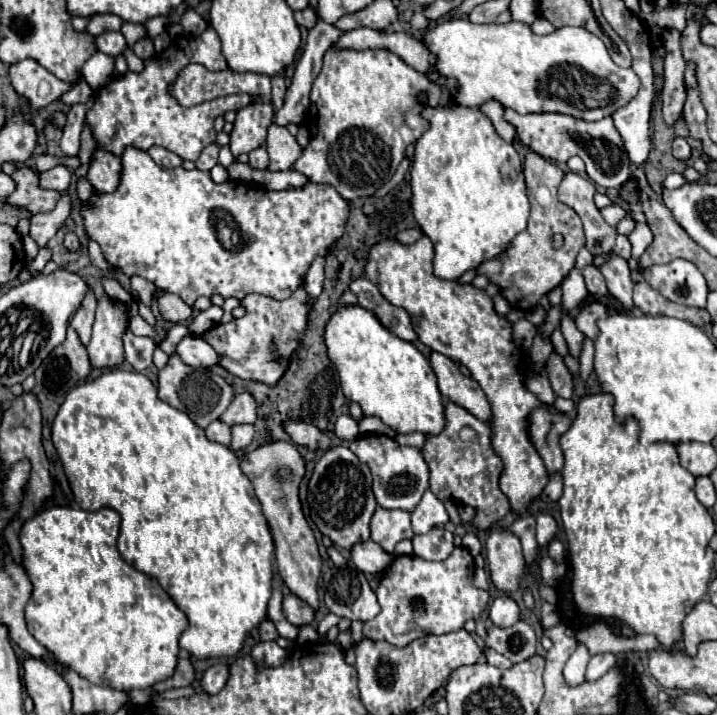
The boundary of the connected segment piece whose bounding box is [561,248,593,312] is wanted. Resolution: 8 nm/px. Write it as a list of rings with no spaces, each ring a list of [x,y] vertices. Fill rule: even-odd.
[[[583,248],[577,256],[577,262],[571,270],[571,274],[561,282],[561,290],[563,290],[563,306],[567,312],[573,312],[575,308],[581,306],[581,302],[589,296],[585,280],[583,280],[583,268],[589,266],[593,262],[593,256],[589,254],[587,248]]]

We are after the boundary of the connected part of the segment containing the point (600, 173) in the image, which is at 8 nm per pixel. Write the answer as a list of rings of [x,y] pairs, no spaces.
[[[505,108],[503,118],[515,126],[517,136],[527,148],[549,160],[567,162],[571,156],[581,156],[587,166],[589,178],[603,188],[621,188],[631,176],[631,162],[627,162],[627,150],[623,150],[623,140],[615,130],[611,118],[603,118],[599,122],[585,122],[565,114],[519,114],[511,108]]]

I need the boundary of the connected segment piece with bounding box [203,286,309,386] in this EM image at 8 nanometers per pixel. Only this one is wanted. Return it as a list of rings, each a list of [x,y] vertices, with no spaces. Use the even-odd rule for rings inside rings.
[[[301,286],[299,290],[295,290],[295,294],[291,294],[291,298],[285,300],[275,300],[261,294],[247,294],[243,298],[245,316],[233,318],[233,322],[229,324],[219,324],[211,328],[203,334],[203,340],[215,348],[215,352],[221,356],[219,364],[227,372],[243,380],[259,380],[273,386],[283,376],[289,358],[303,336],[309,316],[309,308],[305,304],[307,294]]]

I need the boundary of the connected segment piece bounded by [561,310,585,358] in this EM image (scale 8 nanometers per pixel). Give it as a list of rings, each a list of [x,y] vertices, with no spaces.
[[[563,310],[563,320],[561,320],[561,334],[563,338],[567,340],[567,346],[569,346],[569,352],[573,358],[579,358],[581,356],[581,350],[583,350],[583,340],[585,336],[577,330],[575,322],[571,320],[571,316],[567,316],[567,312]]]

